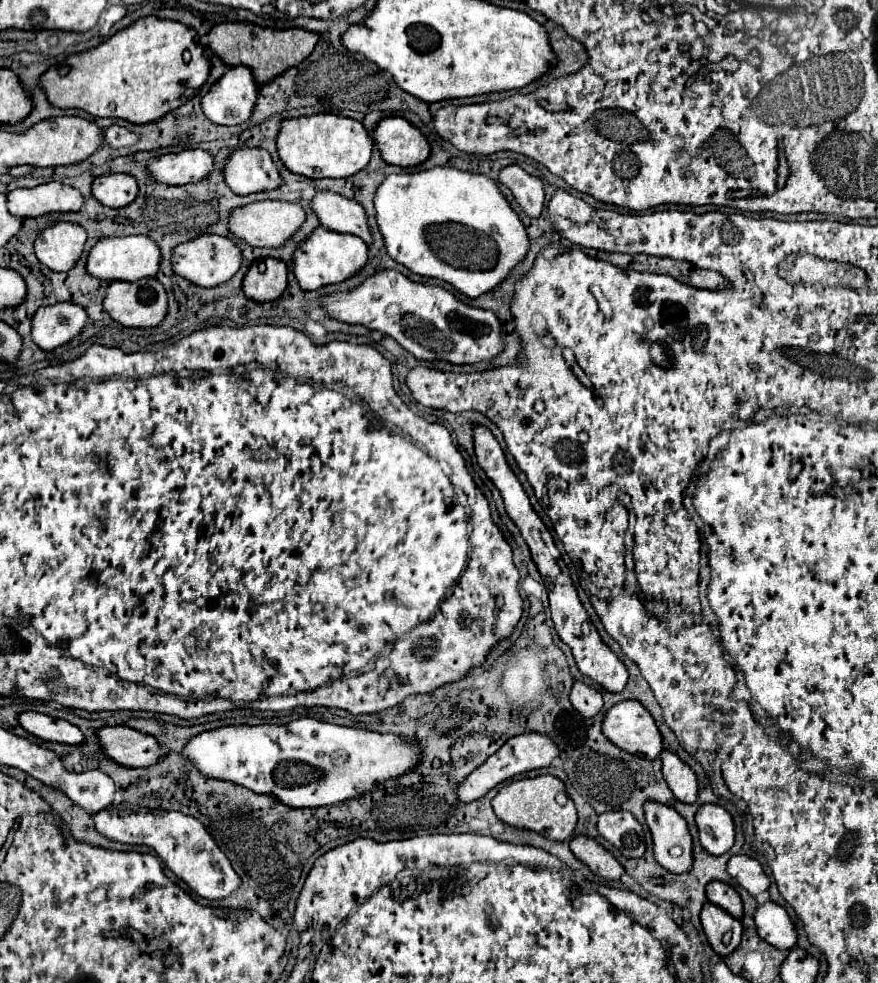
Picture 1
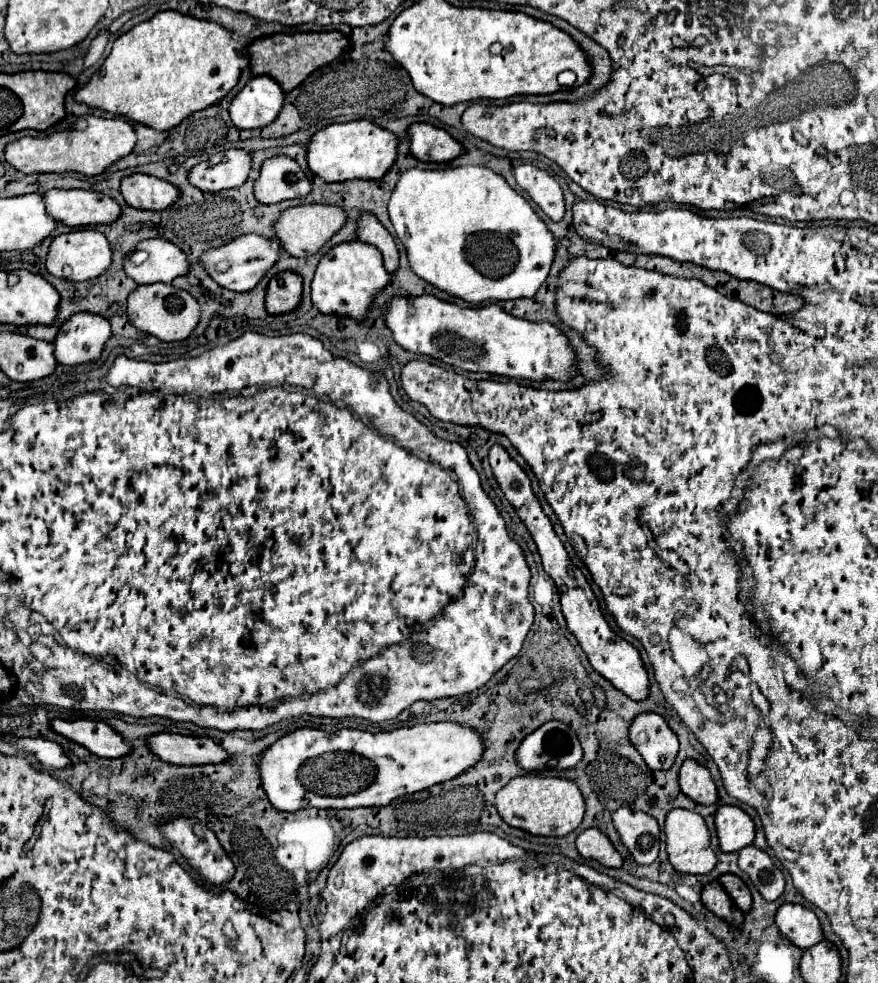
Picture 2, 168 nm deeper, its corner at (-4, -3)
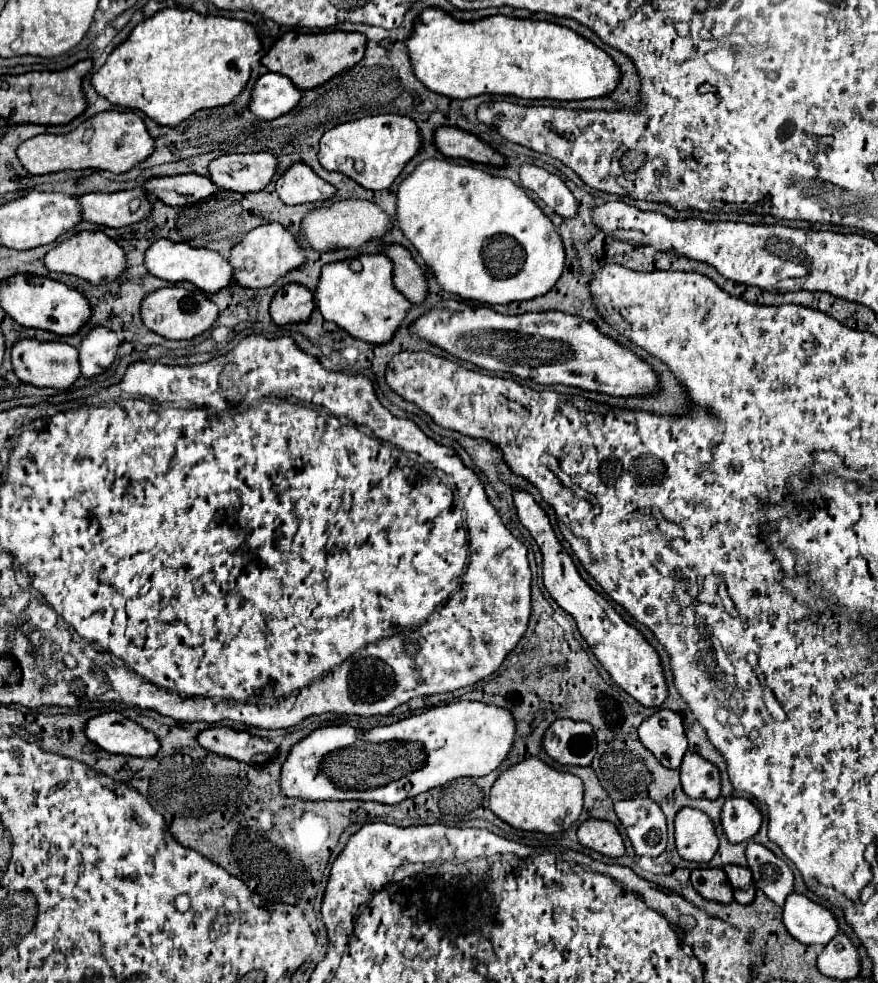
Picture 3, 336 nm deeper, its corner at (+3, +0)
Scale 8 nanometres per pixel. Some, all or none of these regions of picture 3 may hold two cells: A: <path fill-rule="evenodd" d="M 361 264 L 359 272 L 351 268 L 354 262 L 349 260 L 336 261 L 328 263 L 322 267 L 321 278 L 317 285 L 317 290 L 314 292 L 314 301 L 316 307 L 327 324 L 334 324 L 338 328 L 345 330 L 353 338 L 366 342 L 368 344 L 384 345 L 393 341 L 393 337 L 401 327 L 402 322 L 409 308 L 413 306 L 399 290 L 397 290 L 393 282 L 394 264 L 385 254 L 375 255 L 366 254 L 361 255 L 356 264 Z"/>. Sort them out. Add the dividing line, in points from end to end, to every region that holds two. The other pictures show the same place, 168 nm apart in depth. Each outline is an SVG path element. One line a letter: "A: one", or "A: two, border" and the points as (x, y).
A: one

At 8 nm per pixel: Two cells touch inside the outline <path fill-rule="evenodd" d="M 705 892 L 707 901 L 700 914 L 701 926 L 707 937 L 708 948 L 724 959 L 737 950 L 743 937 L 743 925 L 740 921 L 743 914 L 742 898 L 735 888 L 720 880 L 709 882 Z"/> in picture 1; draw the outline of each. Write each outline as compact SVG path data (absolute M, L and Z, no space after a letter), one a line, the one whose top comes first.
M713 880L706 885L706 899L711 904L720 906L722 910L727 910L733 918L742 918L742 898L740 894L730 884Z
M705 901L700 920L702 929L707 937L708 948L717 956L730 956L737 950L743 937L743 925L740 919L733 918L727 910Z

